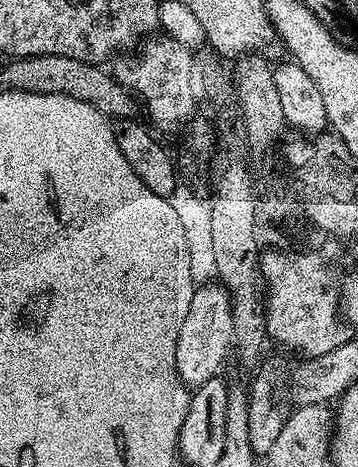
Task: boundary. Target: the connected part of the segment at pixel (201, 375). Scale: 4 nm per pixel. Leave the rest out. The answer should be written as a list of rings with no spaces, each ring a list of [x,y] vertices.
[[[210,283],[196,288],[177,341],[177,371],[185,385],[201,386],[221,371],[219,369],[234,342],[232,302],[227,289],[220,284]]]

